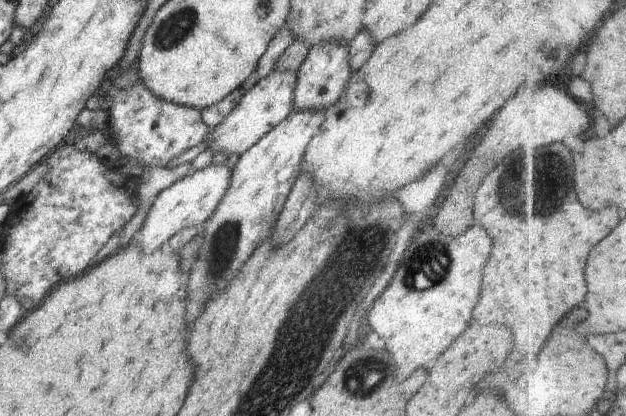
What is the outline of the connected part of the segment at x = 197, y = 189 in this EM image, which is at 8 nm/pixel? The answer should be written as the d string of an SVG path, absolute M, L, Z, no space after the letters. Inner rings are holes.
M212 164L203 170L194 170L188 177L160 192L133 241L136 246L140 244L142 254L152 254L165 242L168 243L177 233L197 230L202 227L203 223L216 212L218 204L222 202L222 198L229 188L232 171L225 164Z

